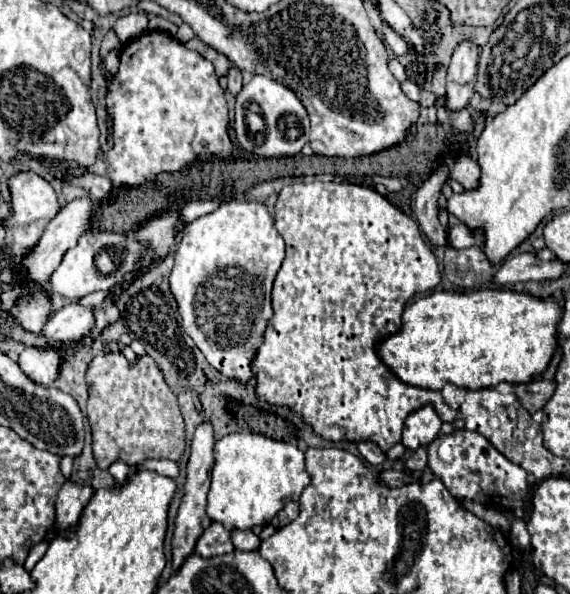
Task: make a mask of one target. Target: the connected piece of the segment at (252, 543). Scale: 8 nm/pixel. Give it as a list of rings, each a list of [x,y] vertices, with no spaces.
[[[232,531],[232,543],[238,551],[256,551],[260,547],[260,539],[252,531]]]

